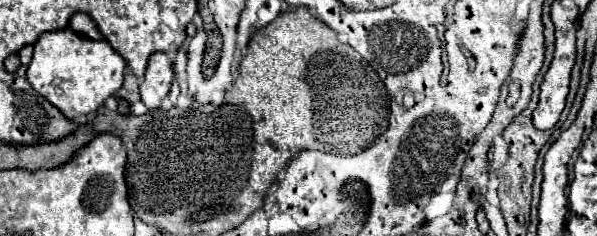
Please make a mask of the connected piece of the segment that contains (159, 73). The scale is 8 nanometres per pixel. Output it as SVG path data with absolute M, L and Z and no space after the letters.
M155 53L149 63L141 83L141 101L149 111L161 107L163 97L169 93L173 81L173 65L165 53Z

